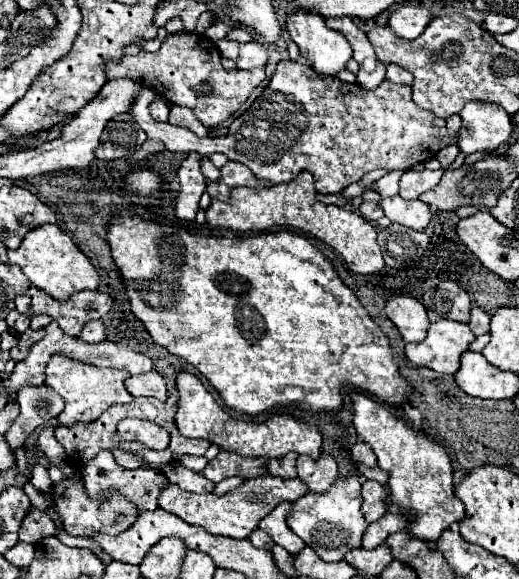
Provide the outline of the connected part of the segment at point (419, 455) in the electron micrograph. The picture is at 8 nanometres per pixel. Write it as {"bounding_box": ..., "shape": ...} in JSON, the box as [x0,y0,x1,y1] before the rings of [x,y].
{"bounding_box":[350,392,464,542],"shape":[[[350,392],[350,398],[354,404],[352,422],[358,436],[372,446],[378,458],[378,466],[390,472],[388,504],[400,508],[402,512],[412,510],[416,516],[414,520],[410,520],[410,534],[420,536],[420,540],[424,542],[436,542],[444,528],[452,528],[464,518],[464,504],[454,496],[452,464],[446,448],[424,432],[408,426],[402,418],[398,418],[372,398],[360,392]]]}

